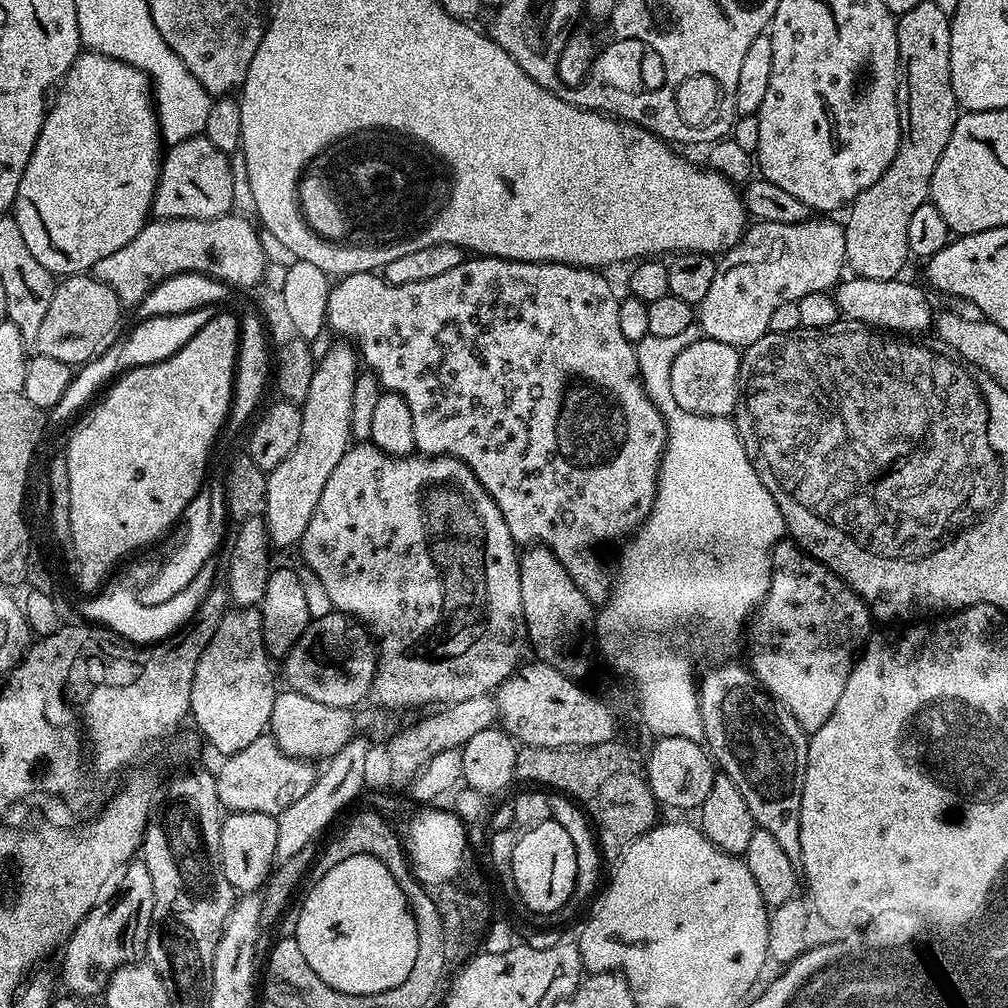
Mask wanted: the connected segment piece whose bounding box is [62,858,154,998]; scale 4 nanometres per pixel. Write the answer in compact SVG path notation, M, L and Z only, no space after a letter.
M136 858L124 865L119 880L120 889L91 908L63 945L64 984L73 997L99 997L112 975L125 964L133 963L139 957L136 955L147 949L154 914L154 882L150 882L150 870L143 859Z

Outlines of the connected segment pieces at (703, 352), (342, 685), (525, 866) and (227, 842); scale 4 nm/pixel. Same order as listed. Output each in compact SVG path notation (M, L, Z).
M695 340L674 358L670 366L670 390L682 410L703 416L731 417L740 401L741 349L717 340Z
M333 610L309 623L302 638L283 657L282 664L291 691L306 694L306 698L326 706L355 709L373 691L377 659L377 645L365 625L354 616Z
M549 819L520 832L513 852L512 888L530 913L548 916L559 911L570 898L575 882L574 842L570 842L570 834L558 822Z
M234 812L220 822L220 861L222 870L237 893L252 894L268 883L277 863L278 826L276 817L261 812Z

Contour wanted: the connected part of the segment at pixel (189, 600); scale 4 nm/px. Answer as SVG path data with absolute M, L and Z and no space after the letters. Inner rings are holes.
M212 560L204 563L202 570L194 576L193 582L186 586L185 592L182 592L180 596L176 596L176 600L164 604L164 608L143 609L140 608L140 604L136 604L136 601L132 600L132 596L124 596L123 592L112 593L109 590L104 590L104 600L98 600L96 604L92 604L92 612L96 612L96 622L105 627L111 627L113 632L119 634L121 639L129 643L140 646L159 643L169 636L175 635L184 624L195 616L200 608L201 601L215 585L215 564L216 562ZM123 600L128 600L128 604L123 604ZM120 616L123 616L123 620L128 620L128 624L121 624L116 621Z

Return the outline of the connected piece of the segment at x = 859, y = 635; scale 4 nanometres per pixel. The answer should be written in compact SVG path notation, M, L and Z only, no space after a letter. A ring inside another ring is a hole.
M781 539L772 551L772 577L770 578L768 593L750 620L750 632L752 628L752 661L750 661L750 667L763 688L779 704L786 706L786 710L790 710L790 714L794 714L797 722L804 727L804 731L809 734L814 733L820 729L822 722L826 722L826 718L830 718L830 714L834 714L834 705L838 702L842 689L846 686L846 678L850 674L852 665L856 663L858 653L863 649L870 633L873 631L872 624L874 625L874 617L868 605L853 588L846 586L846 582L842 582L842 578L838 578L838 574L831 572L828 567L815 560L810 554L806 554L791 539Z

